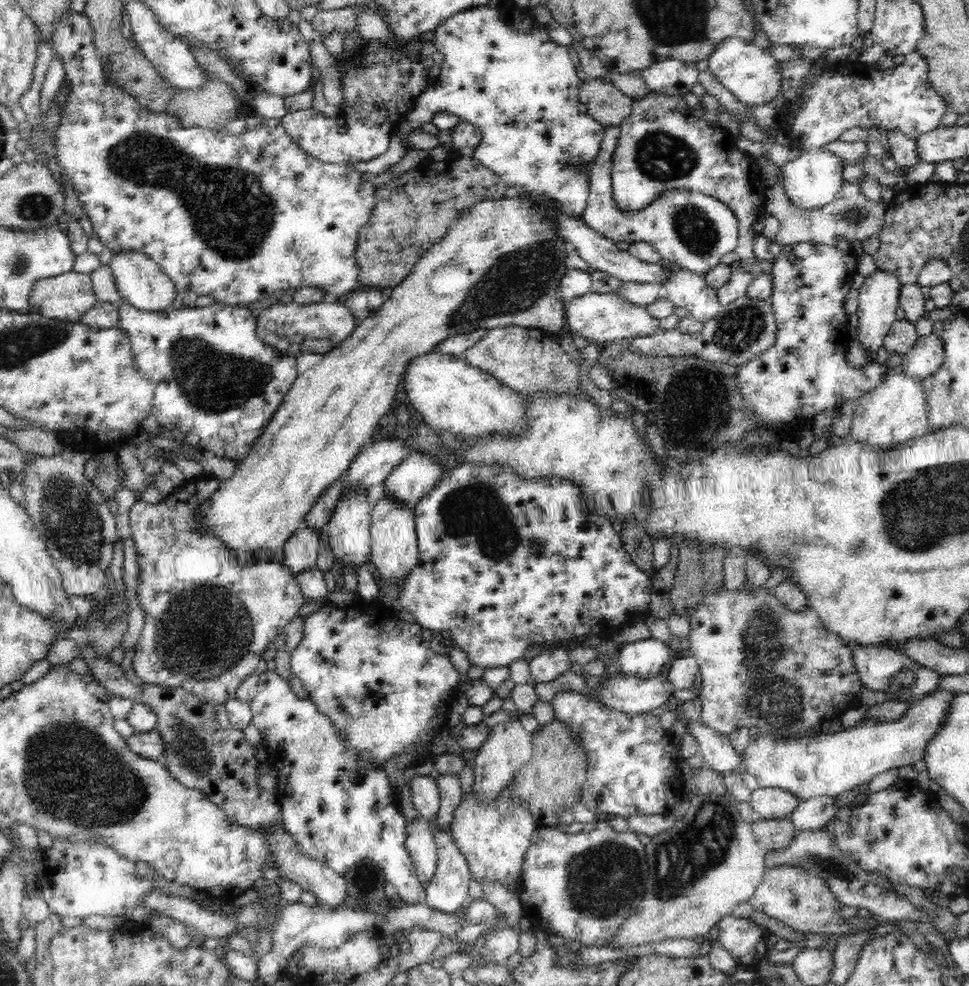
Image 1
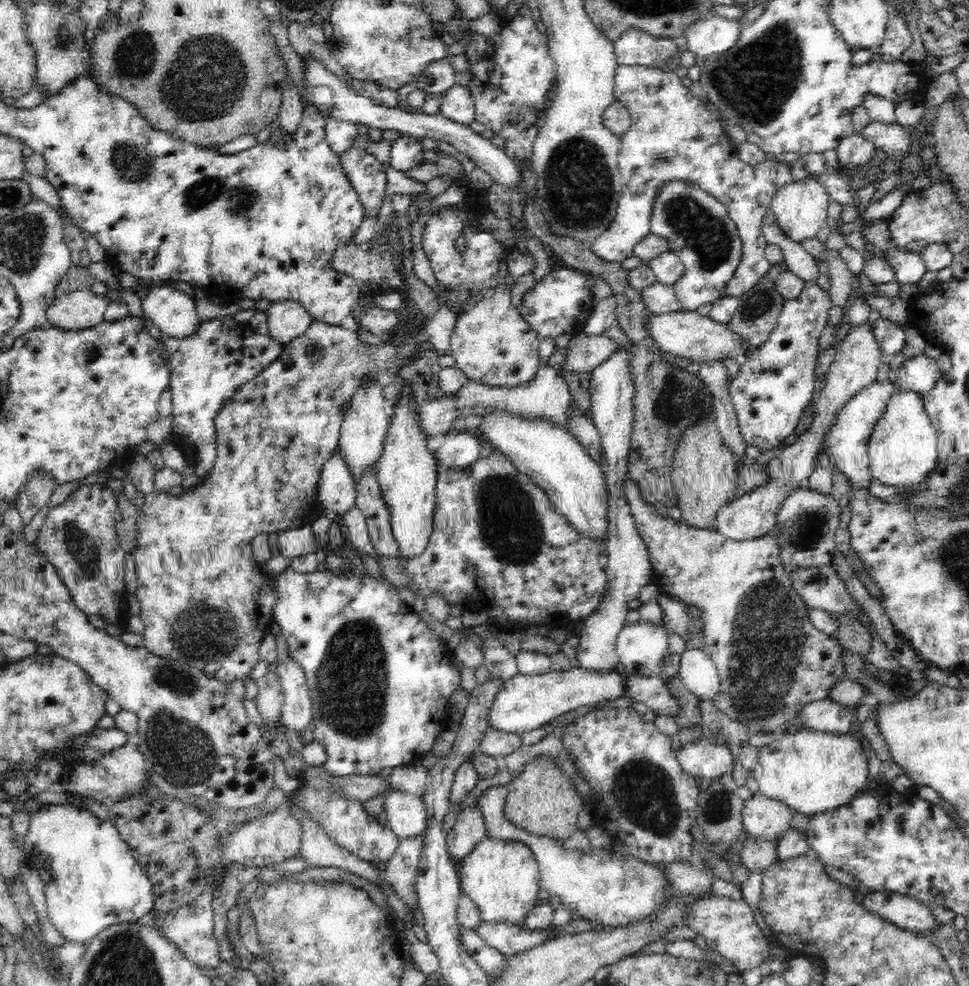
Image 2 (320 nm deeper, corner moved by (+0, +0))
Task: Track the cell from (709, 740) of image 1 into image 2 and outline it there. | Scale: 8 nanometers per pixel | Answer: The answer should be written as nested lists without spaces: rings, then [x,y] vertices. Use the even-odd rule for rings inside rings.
[[[625,675],[627,691],[634,701],[643,702],[656,715],[675,717],[679,713],[681,706],[678,706],[668,690],[667,683],[659,676]]]

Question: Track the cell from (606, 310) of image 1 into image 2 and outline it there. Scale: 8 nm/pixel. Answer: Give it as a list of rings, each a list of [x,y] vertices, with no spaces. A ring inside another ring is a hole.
[[[696,311],[650,313],[646,312],[646,332],[654,341],[660,351],[674,357],[691,358],[696,364],[699,361],[721,360],[724,362],[728,357],[736,357],[739,352],[746,357],[752,351],[742,349],[741,337],[730,330],[726,323],[719,324],[711,320],[709,316],[700,316]]]

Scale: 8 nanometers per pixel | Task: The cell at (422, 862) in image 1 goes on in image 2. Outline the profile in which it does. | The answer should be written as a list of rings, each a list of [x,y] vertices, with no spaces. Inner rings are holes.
[[[394,789],[383,796],[383,810],[388,815],[388,825],[399,839],[420,836],[428,826],[428,813],[423,798]]]

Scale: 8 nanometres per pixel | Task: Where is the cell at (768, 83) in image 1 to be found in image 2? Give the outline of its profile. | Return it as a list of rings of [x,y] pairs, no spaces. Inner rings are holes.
[[[712,15],[686,30],[688,50],[702,58],[714,58],[738,43],[742,27],[734,20]]]

